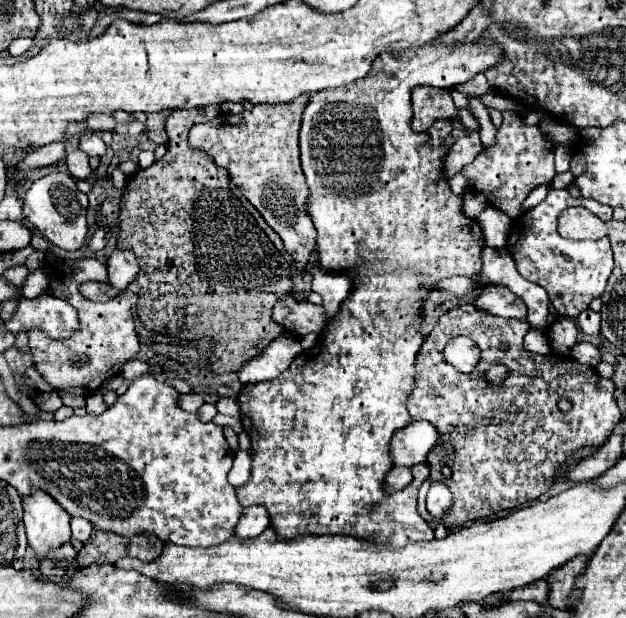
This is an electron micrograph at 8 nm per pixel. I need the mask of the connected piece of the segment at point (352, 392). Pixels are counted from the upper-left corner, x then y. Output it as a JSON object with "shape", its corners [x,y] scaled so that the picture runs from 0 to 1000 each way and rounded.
{"shape":[[[768,63],[762,66],[740,66],[730,73],[708,73],[708,70],[682,70],[676,76],[653,76],[650,79],[650,95],[634,95],[637,86],[631,83],[615,83],[609,86],[596,102],[593,102],[593,118],[586,118],[586,125],[572,128],[567,134],[558,134],[542,141],[542,144],[522,144],[522,147],[506,147],[494,157],[487,180],[484,180],[484,196],[481,196],[481,212],[478,212],[478,238],[481,238],[481,270],[490,290],[490,303],[494,303],[494,325],[490,325],[490,345],[506,371],[506,406],[510,406],[510,429],[526,435],[526,439],[542,439],[542,435],[554,435],[561,432],[564,448],[567,448],[567,471],[558,474],[558,481],[548,487],[545,503],[535,510],[535,519],[529,519],[522,526],[522,532],[510,542],[506,558],[494,568],[484,568],[468,587],[465,594],[446,607],[442,613],[433,617],[417,617],[417,620],[401,620],[401,623],[388,623],[379,649],[385,659],[385,684],[388,694],[398,701],[401,707],[401,739],[404,739],[404,762],[401,762],[401,775],[395,785],[379,791],[379,804],[385,814],[414,814],[420,820],[427,820],[430,837],[433,837],[433,853],[439,856],[439,862],[452,872],[468,872],[474,866],[564,866],[570,872],[580,872],[593,882],[628,882],[628,885],[647,883],[652,879],[687,875],[692,874],[692,856],[685,853],[685,846],[666,830],[666,791],[669,785],[685,772],[685,752],[682,749],[669,749],[660,759],[660,778],[647,794],[634,794],[634,798],[618,798],[612,788],[615,769],[625,762],[628,749],[625,749],[625,733],[621,733],[621,714],[625,704],[637,694],[653,688],[660,678],[647,662],[647,649],[650,639],[657,636],[657,610],[660,610],[660,591],[663,591],[663,578],[666,568],[676,555],[676,545],[669,542],[673,536],[673,519],[669,519],[669,503],[673,503],[673,490],[676,481],[685,477],[682,468],[673,464],[676,448],[688,448],[688,451],[704,451],[704,448],[724,448],[724,445],[759,445],[768,432],[768,403],[772,403],[772,380],[768,371],[762,364],[759,354],[749,354],[740,348],[736,338],[736,319],[724,316],[714,296],[714,286],[708,283],[704,273],[704,257],[714,248],[711,238],[704,238],[704,231],[711,228],[711,222],[724,210],[719,194],[698,194],[688,207],[681,214],[663,215],[657,209],[657,147],[669,138],[688,138],[688,141],[724,141],[733,134],[743,134],[749,128],[756,128],[762,118],[778,115],[781,108],[794,105],[797,99],[804,99],[804,76],[791,66],[781,63],[781,73],[775,73]]]}

